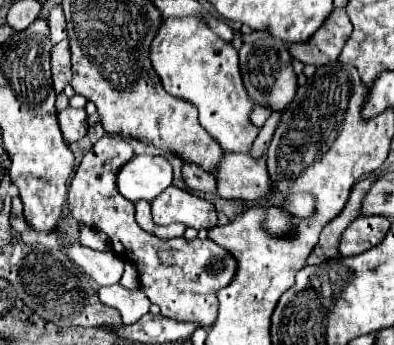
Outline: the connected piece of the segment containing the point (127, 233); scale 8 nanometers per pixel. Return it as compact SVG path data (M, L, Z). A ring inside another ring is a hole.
M118 134L102 136L84 156L72 178L68 206L78 222L104 232L110 238L112 250L136 266L140 274L140 288L146 292L152 304L160 306L162 316L178 322L200 322L200 326L208 328L218 316L216 292L222 286L228 286L234 278L236 260L210 238L194 238L190 242L184 238L160 240L142 230L134 220L132 202L122 198L116 188L116 174L132 156L132 146Z

